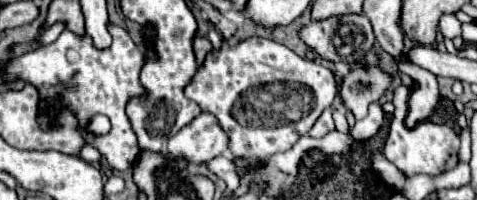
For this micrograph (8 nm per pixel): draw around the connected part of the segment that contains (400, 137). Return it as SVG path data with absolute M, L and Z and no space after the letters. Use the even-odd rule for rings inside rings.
M402 88L394 90L394 116L390 122L390 132L388 138L380 150L380 154L390 160L404 176L416 176L416 174L428 174L428 176L440 176L446 170L452 170L458 164L458 148L460 148L460 138L458 134L446 126L446 124L434 124L430 120L424 120L416 124L416 128L406 128L404 118L408 114L408 102L406 102L408 90L404 92Z

